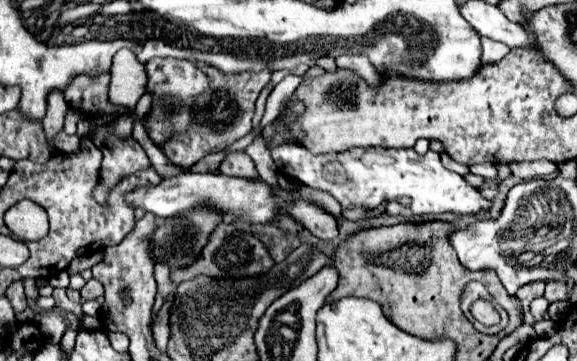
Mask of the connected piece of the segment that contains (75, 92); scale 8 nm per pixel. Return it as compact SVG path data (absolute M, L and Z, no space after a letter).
M107 72L97 76L79 74L65 88L67 104L75 110L85 112L87 116L97 116L99 110L115 112L115 106L109 104L109 98L107 98L107 84L109 84Z

